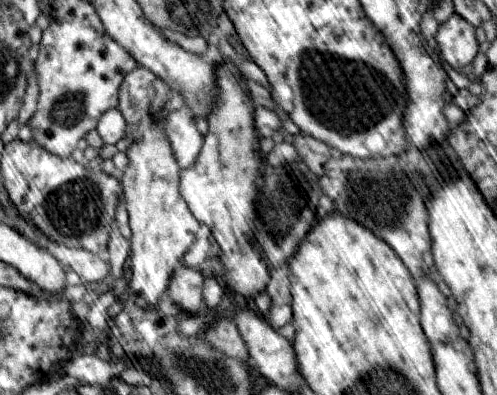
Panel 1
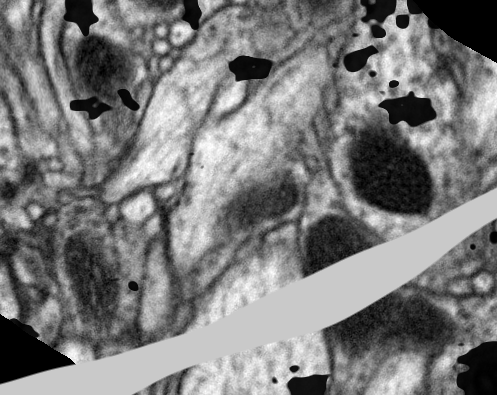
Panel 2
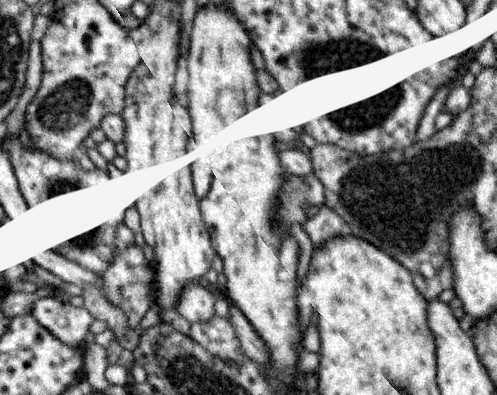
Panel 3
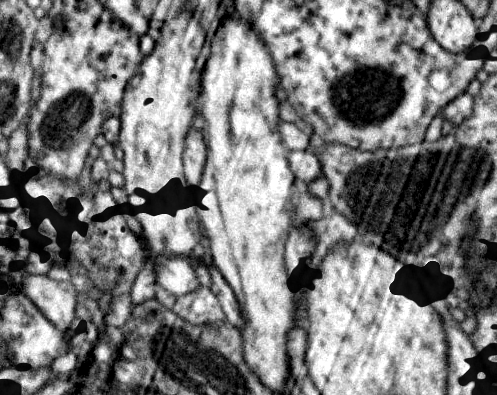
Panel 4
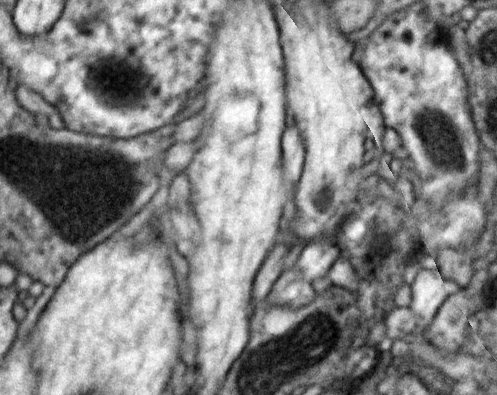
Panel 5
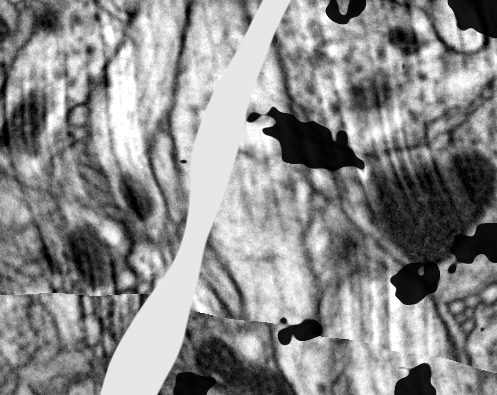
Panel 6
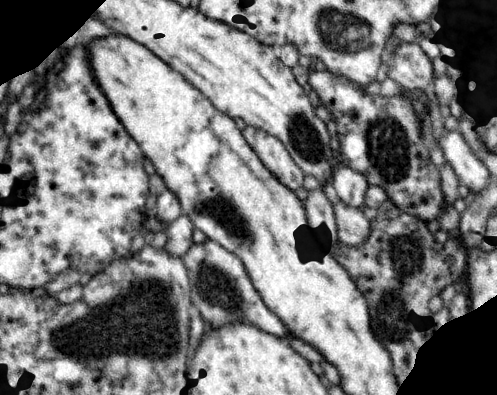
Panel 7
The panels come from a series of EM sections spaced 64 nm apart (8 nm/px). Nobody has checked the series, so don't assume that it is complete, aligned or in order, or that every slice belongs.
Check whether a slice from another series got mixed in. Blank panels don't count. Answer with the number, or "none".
none

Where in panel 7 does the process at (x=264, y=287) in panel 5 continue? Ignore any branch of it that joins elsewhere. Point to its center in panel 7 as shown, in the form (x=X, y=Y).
(x=319, y=210)

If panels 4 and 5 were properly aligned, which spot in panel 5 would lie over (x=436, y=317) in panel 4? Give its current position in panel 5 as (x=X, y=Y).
(x=52, y=305)

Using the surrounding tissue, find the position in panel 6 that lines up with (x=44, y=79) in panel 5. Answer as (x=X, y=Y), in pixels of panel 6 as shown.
(x=445, y=95)

